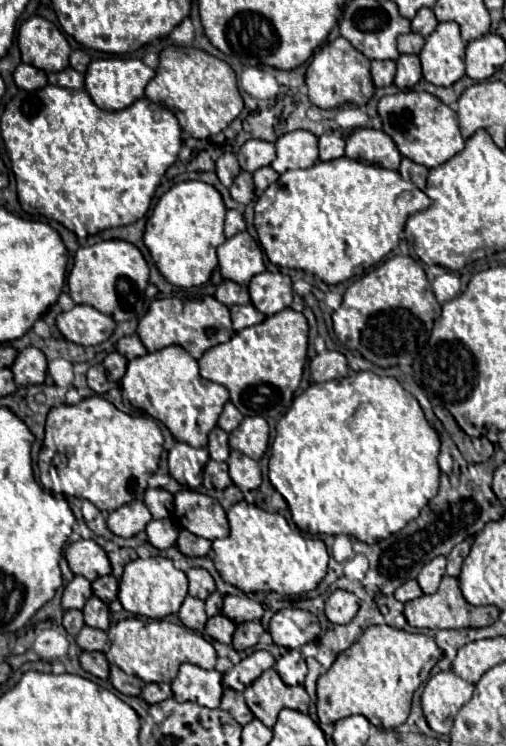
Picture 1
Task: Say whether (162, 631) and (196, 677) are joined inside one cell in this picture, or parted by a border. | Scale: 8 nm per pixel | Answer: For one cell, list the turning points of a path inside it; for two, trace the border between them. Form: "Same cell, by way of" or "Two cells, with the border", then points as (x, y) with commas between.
Two cells, with the border (171, 683), (176, 679), (180, 666), (183, 663), (195, 664), (196, 666), (200, 666), (200, 668), (205, 668), (206, 670), (214, 669)

